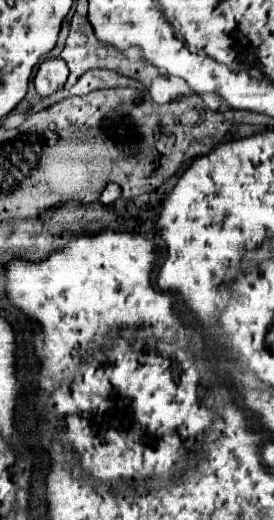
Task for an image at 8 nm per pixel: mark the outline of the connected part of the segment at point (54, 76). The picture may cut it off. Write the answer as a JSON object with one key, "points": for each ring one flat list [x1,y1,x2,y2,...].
{"points":[[47,58,39,64,33,84,39,96,49,96,59,88,63,88,65,80,67,80,67,64,61,58]]}

